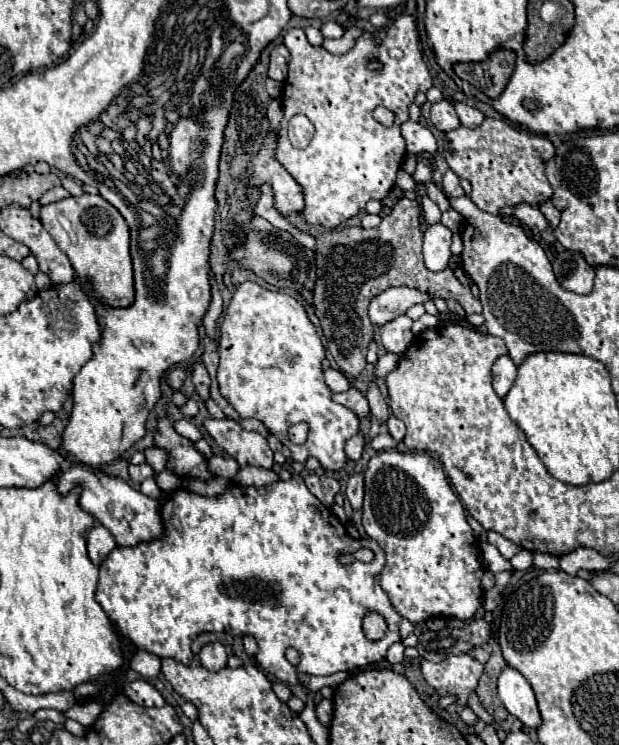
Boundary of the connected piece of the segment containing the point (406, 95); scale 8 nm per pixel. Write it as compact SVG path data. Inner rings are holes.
M410 14L398 16L392 26L386 32L386 38L376 42L374 32L364 32L358 40L356 46L342 54L334 56L322 46L310 46L306 40L306 34L302 28L292 28L284 34L284 46L290 50L290 72L284 82L284 94L282 94L282 130L276 146L276 158L278 162L290 172L290 176L302 186L304 192L304 210L300 212L306 224L320 224L324 228L336 230L342 226L346 220L358 216L368 200L382 200L390 188L396 182L396 174L402 168L404 156L406 156L406 142L402 138L400 126L402 122L410 120L408 116L408 106L414 102L414 96L418 92L426 92L432 88L432 78L426 68L426 62L420 52L420 38L418 38L418 28L416 28L416 18ZM370 58L378 60L382 64L380 70L370 70L368 62ZM376 106L384 106L396 114L394 126L384 128L380 126L374 118L372 112ZM296 114L304 114L310 118L310 122L316 126L316 134L310 142L308 148L292 148L290 140L286 136L288 120Z

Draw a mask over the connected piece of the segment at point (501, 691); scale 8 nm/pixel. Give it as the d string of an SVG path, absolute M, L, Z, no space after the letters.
M504 668L498 676L498 698L506 706L510 714L514 714L524 726L538 728L542 724L542 716L534 698L534 690L530 682L514 668Z

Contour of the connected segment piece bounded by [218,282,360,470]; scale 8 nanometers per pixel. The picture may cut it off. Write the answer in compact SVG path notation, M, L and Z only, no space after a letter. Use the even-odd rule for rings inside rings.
M244 282L234 292L226 316L220 324L220 366L218 366L218 386L220 394L234 406L240 418L260 420L270 434L274 434L284 446L290 448L296 462L306 462L306 458L316 456L326 470L340 470L346 462L344 444L358 432L358 418L348 408L332 402L332 390L324 384L324 374L320 362L325 358L322 340L310 322L306 308L292 296L266 290L256 286L256 282ZM292 424L308 424L308 440L300 446L288 442L288 428Z

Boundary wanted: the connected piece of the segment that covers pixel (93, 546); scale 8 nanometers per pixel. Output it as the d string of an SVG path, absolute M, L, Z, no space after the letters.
M102 524L94 526L88 534L88 556L92 560L94 566L100 566L100 562L116 548L116 542L110 534L110 530L106 530Z

